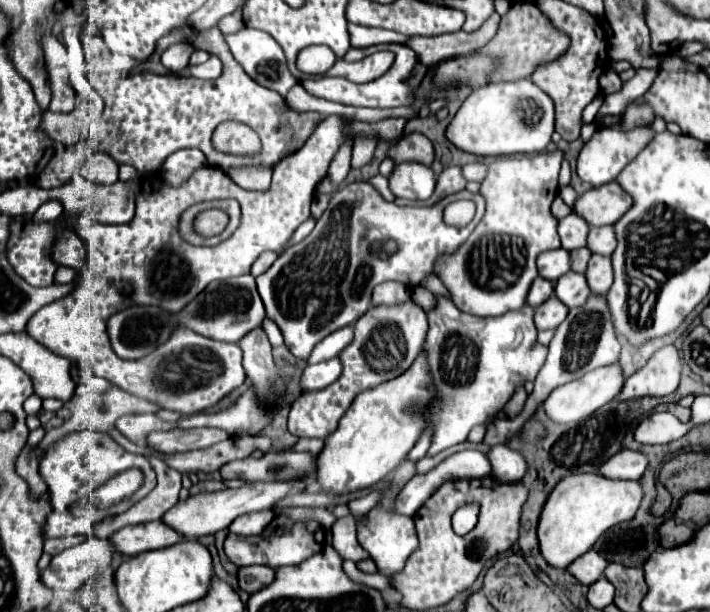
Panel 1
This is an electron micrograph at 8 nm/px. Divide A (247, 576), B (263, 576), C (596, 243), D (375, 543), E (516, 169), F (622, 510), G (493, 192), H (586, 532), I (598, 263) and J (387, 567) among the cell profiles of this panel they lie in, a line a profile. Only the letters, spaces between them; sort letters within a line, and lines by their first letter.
A B
C
D J
E G
F H
I

